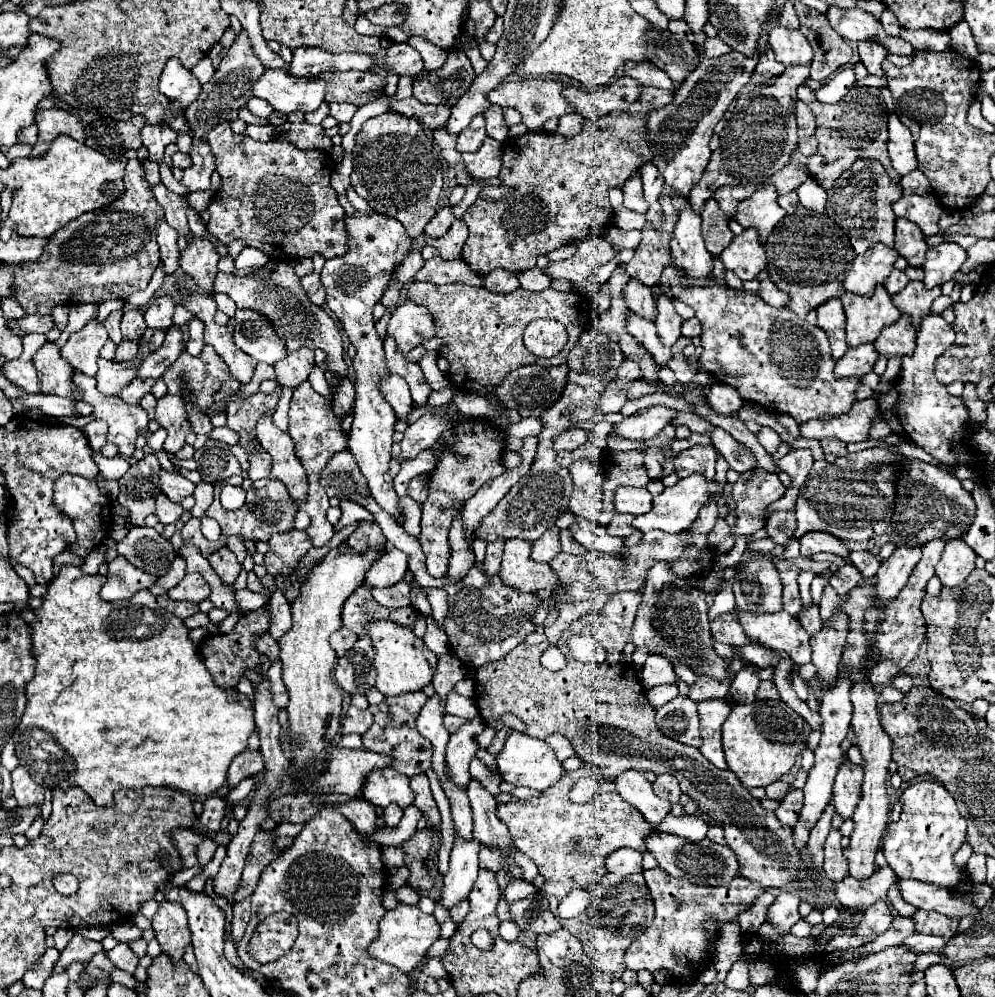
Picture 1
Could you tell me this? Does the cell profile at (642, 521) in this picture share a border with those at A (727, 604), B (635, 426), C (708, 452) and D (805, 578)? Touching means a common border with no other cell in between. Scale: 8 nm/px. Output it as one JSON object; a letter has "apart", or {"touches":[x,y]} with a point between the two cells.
{"A":"apart","B":"apart","C":{"touches":[700,474]},"D":"apart"}

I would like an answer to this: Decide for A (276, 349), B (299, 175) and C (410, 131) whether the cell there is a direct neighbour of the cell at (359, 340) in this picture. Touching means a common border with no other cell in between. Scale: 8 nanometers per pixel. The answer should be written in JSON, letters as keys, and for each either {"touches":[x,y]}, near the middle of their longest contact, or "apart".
{"A":"apart","B":{"touches":[346,240]},"C":{"touches":[395,219]}}

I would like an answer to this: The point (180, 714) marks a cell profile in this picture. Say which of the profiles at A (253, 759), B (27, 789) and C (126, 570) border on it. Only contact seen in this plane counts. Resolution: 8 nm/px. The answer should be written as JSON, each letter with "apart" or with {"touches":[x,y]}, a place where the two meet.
{"A":{"touches":[231,762]},"B":{"touches":[32,777]},"C":{"touches":[100,589]}}

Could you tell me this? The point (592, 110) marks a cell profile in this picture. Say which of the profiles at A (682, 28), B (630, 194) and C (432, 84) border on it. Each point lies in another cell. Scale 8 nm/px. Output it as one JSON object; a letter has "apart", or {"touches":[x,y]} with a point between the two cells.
{"A":"apart","B":"apart","C":"apart"}

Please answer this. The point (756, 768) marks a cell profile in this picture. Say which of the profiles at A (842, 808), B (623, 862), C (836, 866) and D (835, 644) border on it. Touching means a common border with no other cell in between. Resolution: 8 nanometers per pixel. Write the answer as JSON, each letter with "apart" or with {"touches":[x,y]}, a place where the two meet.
{"A":"apart","B":"apart","C":"apart","D":"apart"}

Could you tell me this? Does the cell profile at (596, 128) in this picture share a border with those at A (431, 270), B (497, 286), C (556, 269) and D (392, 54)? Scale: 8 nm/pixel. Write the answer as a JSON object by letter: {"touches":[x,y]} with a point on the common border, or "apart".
{"A":{"touches":[470,267]},"B":{"touches":[500,267]},"C":{"touches":[589,237]},"D":"apart"}

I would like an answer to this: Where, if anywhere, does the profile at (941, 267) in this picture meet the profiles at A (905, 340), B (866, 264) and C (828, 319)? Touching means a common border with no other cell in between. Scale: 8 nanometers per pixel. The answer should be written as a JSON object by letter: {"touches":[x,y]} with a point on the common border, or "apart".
{"A":"apart","B":"apart","C":"apart"}

